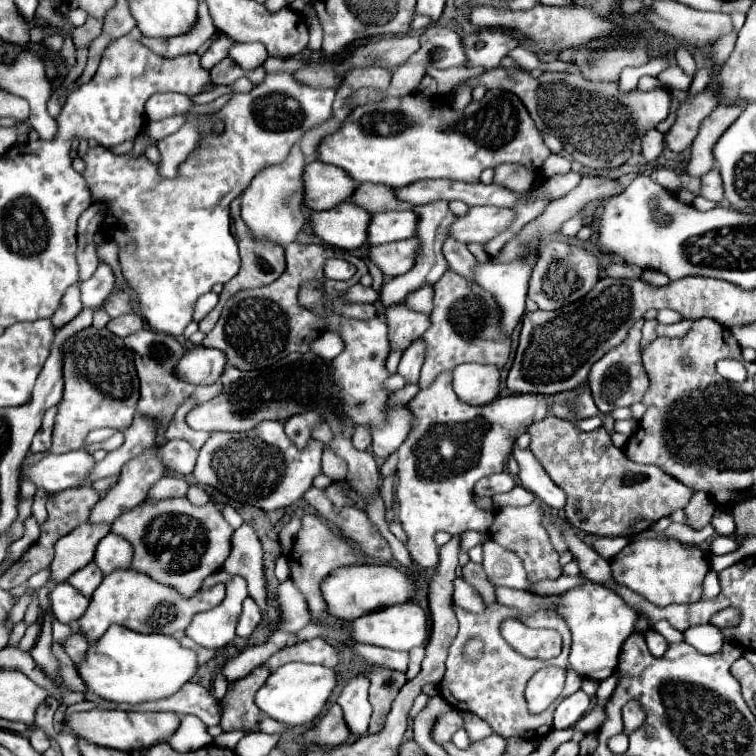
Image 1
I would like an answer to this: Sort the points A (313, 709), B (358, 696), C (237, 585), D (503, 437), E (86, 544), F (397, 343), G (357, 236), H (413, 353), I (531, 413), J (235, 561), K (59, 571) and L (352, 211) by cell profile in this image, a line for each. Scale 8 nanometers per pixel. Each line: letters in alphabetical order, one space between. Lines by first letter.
A
B
C
D I
E K
F
G L
H
J

